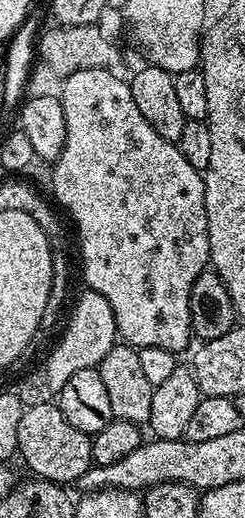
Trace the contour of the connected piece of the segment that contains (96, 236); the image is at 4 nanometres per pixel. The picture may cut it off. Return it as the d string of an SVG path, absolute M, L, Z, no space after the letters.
M85 68L72 74L66 75L62 79L63 91L63 111L65 112L65 148L61 156L53 163L55 170L51 174L51 190L55 193L54 201L71 213L71 218L75 221L75 226L79 229L79 246L83 249L83 278L86 289L95 290L101 296L105 296L111 308L113 316L116 317L116 328L118 337L124 343L136 348L165 348L182 352L190 342L193 342L191 332L191 317L189 316L189 292L193 288L193 280L201 276L203 270L208 269L211 253L209 252L209 228L207 227L207 217L205 216L205 184L203 174L185 156L181 156L178 145L165 136L157 136L141 116L141 108L137 108L137 100L133 100L133 92L126 81L119 79L118 73L102 70L101 68Z

